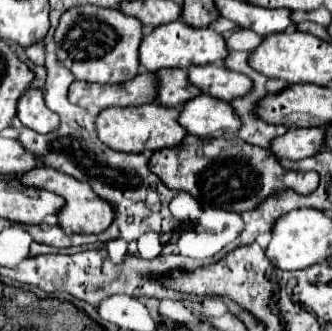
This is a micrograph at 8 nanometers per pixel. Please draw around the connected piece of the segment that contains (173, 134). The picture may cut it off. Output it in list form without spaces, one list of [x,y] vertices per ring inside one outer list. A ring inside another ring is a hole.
[[[146,103],[140,107],[110,107],[96,117],[96,131],[100,141],[116,151],[126,153],[158,151],[164,147],[176,147],[186,137],[184,129],[180,129],[180,123],[176,121],[178,115],[180,109],[164,107],[160,103]]]

